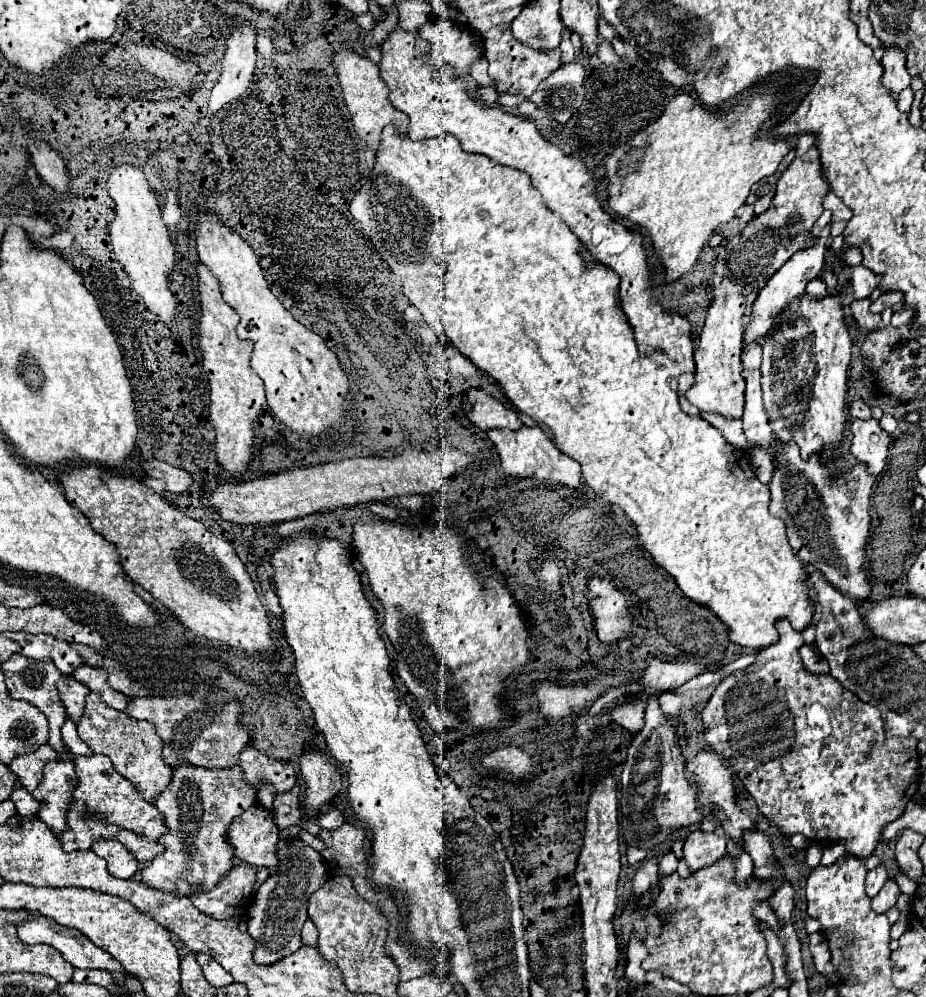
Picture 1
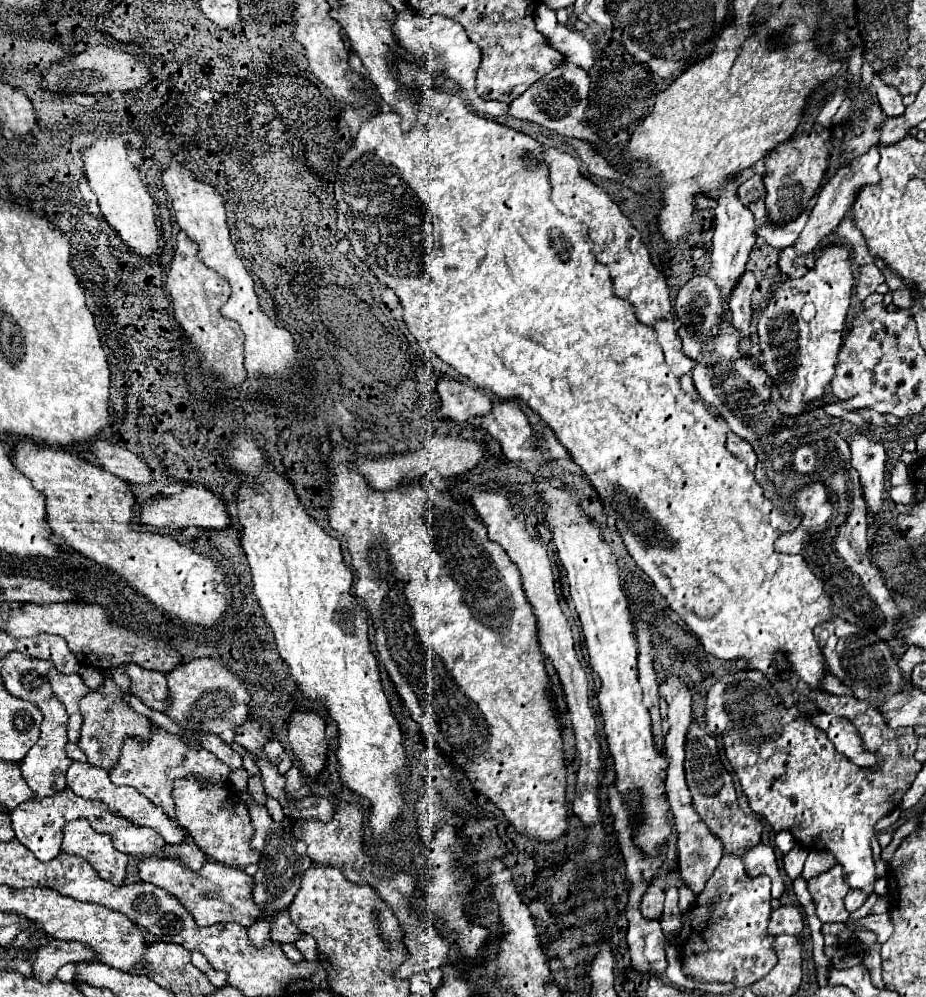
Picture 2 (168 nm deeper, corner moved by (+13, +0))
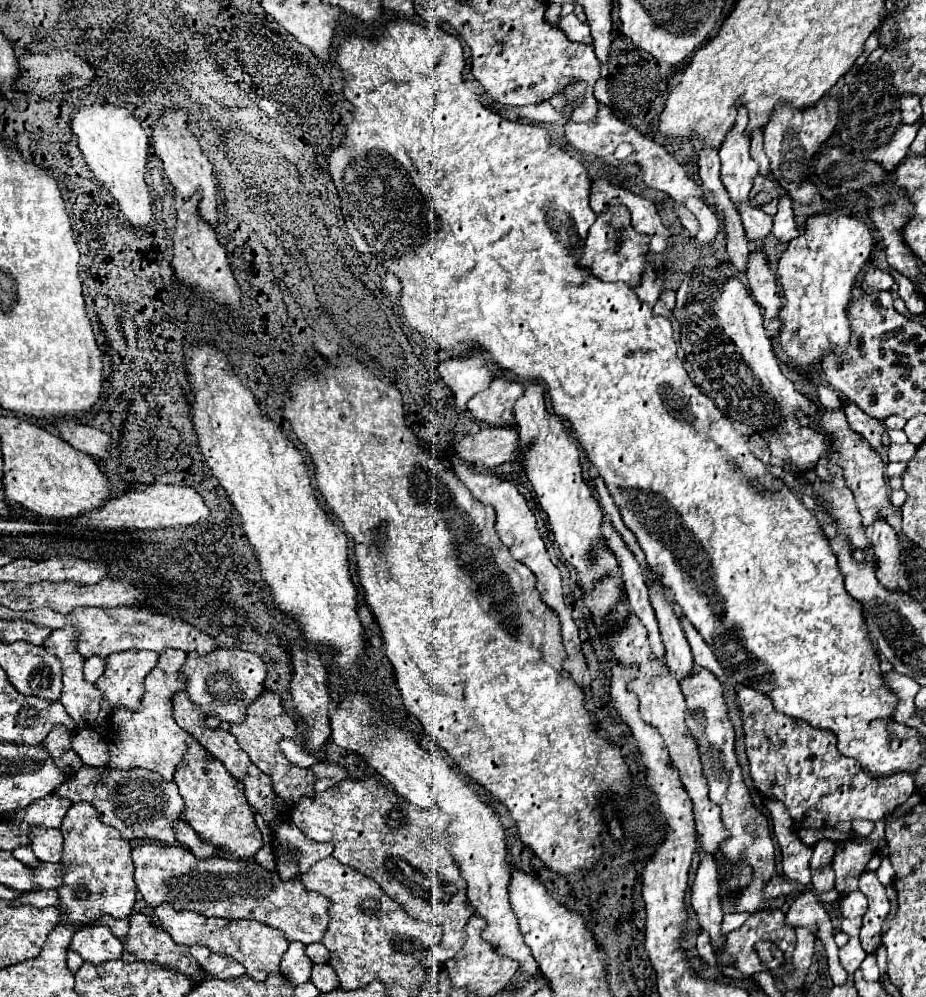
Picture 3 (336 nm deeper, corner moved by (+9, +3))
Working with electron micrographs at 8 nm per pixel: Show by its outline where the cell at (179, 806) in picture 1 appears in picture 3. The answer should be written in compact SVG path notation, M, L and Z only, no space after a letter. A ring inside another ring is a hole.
M164 650L160 654L158 666L146 676L144 682L144 694L140 702L140 710L114 710L112 714L112 736L110 736L110 768L116 770L128 770L134 766L152 770L162 774L162 778L172 780L174 770L178 762L184 758L188 744L186 736L190 736L186 730L182 730L172 716L170 698L178 694L178 690L186 688L186 676L180 672L184 660L188 658L182 650Z

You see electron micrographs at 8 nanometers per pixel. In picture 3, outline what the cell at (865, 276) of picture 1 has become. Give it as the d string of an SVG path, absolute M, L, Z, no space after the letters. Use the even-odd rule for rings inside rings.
M870 266L864 274L862 280L862 290L870 292L870 290L890 290L894 284L894 278L888 272L882 272L878 266Z

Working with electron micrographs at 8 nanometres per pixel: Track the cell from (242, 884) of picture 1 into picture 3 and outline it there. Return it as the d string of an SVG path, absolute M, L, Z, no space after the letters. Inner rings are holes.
M160 842L140 844L132 850L134 878L144 902L152 908L170 904L176 910L194 910L202 916L222 916L232 920L258 920L284 932L288 942L320 942L328 928L330 900L302 886L298 878L282 882L276 872L264 870L254 860L208 858L198 860L184 846Z

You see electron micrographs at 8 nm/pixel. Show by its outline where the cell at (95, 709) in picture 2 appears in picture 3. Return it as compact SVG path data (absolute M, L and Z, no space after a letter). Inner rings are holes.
M128 650L110 654L110 658L106 658L106 670L96 682L96 686L108 700L110 714L118 706L124 706L128 710L138 708L144 694L144 678L146 674L150 674L156 662L158 654L152 650Z

